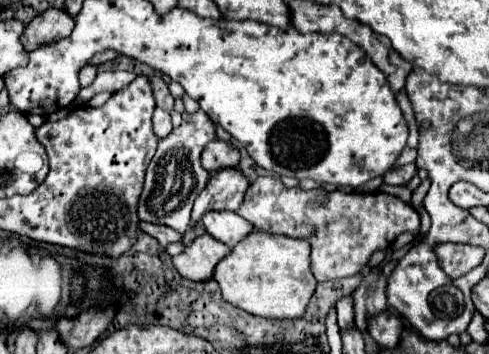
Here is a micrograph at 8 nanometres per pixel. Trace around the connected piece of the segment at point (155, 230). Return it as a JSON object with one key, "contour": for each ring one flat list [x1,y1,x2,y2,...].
{"contour":[[140,221,138,223,138,229,152,235,160,245,168,245,172,241,180,241,180,233,176,233,174,229,168,229,164,225,154,225,154,223,146,223,146,221]]}

